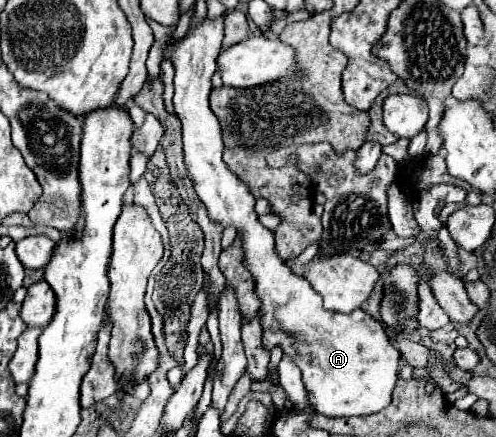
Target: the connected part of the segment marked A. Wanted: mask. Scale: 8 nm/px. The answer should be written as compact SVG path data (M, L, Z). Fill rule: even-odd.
M223 16L215 22L205 20L199 28L187 34L185 40L181 40L177 46L169 44L163 52L165 58L171 58L175 64L175 96L173 96L173 106L175 114L183 124L183 160L189 172L189 178L193 182L193 190L207 208L207 214L211 222L219 224L221 228L233 226L241 238L241 248L243 248L243 264L251 272L253 284L255 284L255 294L261 300L259 306L259 316L261 316L261 326L263 326L263 348L273 350L279 346L283 354L287 354L295 366L301 370L303 376L303 386L311 398L313 410L317 414L323 414L327 418L341 418L341 416L369 416L377 414L379 410L387 408L391 404L391 392L397 382L399 374L399 350L389 342L383 326L379 320L363 312L361 308L341 314L327 310L323 306L323 300L315 290L311 290L309 282L303 280L301 276L293 274L293 270L287 266L287 262L281 260L281 256L275 250L275 238L273 232L267 230L257 214L255 214L255 196L251 190L235 178L235 174L225 166L221 160L223 154L223 136L221 136L221 126L213 110L209 108L209 94L213 90L211 86L211 76L217 68L217 56L221 52L221 40L223 40Z

